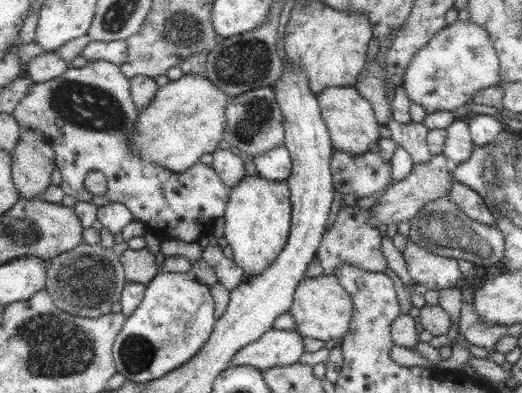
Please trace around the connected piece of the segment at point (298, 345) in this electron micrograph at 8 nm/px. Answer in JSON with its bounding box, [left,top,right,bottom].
[229,328,305,372]

